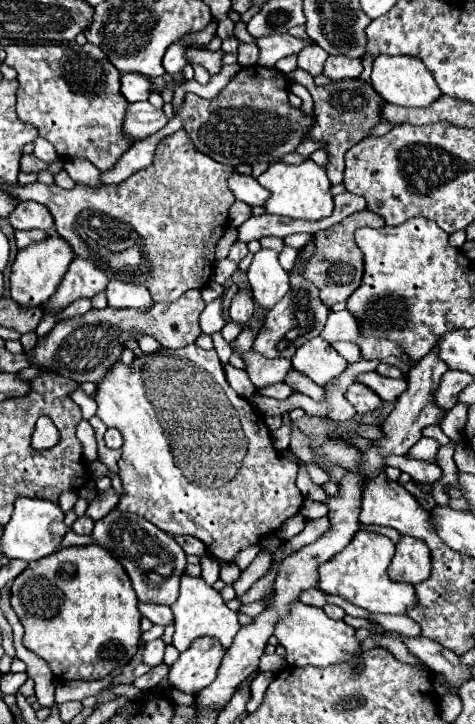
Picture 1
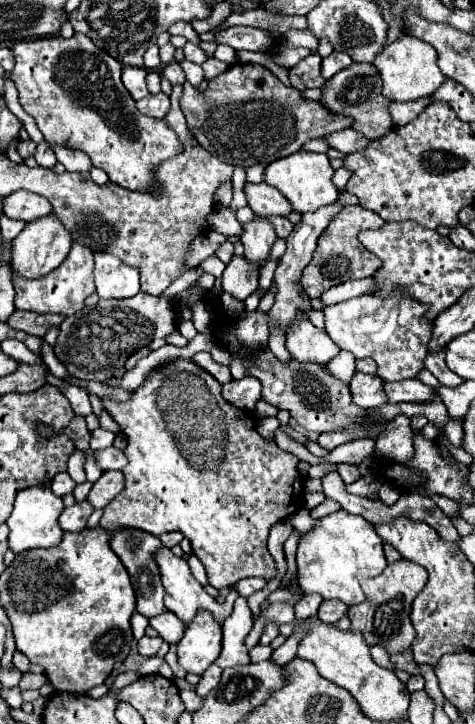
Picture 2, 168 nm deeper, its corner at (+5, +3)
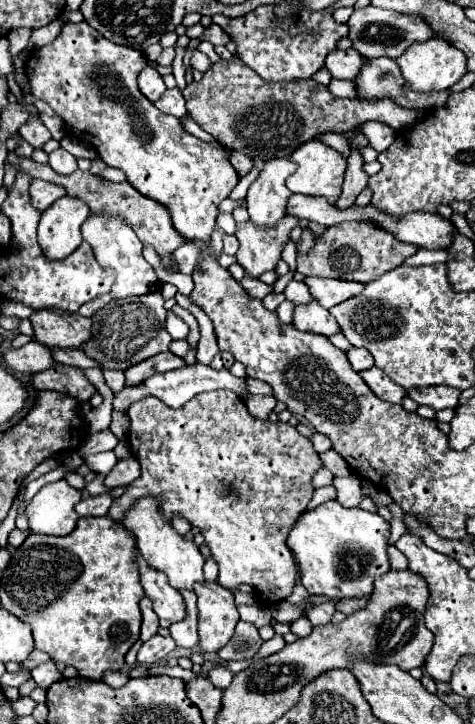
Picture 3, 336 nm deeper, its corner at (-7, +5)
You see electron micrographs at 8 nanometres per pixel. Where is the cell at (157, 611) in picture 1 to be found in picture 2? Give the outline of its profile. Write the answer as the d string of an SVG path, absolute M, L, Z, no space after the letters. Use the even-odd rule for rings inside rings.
M164 612L156 618L150 618L150 626L158 632L158 636L166 642L166 644L178 644L184 636L184 622L180 622L180 618L172 612Z

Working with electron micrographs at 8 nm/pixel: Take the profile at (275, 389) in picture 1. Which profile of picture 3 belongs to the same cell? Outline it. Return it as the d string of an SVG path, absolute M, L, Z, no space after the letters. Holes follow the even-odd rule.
M192 364L192 366L180 368L180 370L172 370L172 372L164 372L164 374L154 374L152 378L148 378L146 382L138 384L138 386L126 386L124 390L120 390L120 392L114 396L114 410L128 410L130 404L134 404L134 402L138 402L138 400L144 400L146 396L156 396L156 398L160 398L162 402L166 402L168 406L180 408L182 404L186 404L186 402L188 402L190 398L194 398L196 394L208 392L208 390L218 390L218 388L232 390L232 392L236 392L242 400L246 400L246 398L250 396L248 384L246 384L244 378L236 378L236 376L230 374L228 370L214 370L214 368L204 366L204 364Z

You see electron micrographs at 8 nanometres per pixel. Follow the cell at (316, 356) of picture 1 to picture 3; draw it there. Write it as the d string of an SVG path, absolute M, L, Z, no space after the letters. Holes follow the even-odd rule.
M318 302L296 306L296 310L294 310L294 326L298 330L302 330L302 332L322 334L326 338L340 332L336 320L332 320L330 312L326 308L322 308Z

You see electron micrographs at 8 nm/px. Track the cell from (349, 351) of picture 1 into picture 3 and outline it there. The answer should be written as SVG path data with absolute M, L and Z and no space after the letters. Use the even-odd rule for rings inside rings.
M290 280L286 290L284 290L284 296L286 300L294 302L294 304L306 304L306 302L314 302L312 296L308 296L310 290L306 288L304 282L298 282L298 280Z

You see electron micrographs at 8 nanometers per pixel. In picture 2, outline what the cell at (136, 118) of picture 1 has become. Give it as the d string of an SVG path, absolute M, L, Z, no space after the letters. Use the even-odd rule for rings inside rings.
M164 92L150 94L138 100L138 110L152 118L164 118L164 114L168 114L168 106L170 106L170 98Z

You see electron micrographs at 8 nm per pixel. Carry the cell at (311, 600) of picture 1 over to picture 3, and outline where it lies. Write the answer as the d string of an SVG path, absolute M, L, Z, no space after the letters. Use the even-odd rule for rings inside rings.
M328 600L328 602L324 602L324 604L318 604L318 606L308 608L306 618L312 622L312 626L320 626L320 624L328 624L334 612L336 612L334 602L332 602L332 600Z

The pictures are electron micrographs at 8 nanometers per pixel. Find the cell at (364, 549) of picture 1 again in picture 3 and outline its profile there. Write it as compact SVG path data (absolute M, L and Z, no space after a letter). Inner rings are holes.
M330 500L314 510L306 510L288 536L288 548L298 556L302 566L302 584L310 594L322 594L330 600L368 598L374 578L390 570L386 556L390 524L362 508L344 508Z

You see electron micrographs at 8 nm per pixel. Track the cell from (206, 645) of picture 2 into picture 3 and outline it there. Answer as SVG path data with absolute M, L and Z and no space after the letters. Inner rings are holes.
M196 584L198 596L198 650L202 654L218 652L228 644L240 620L234 596L220 584Z

